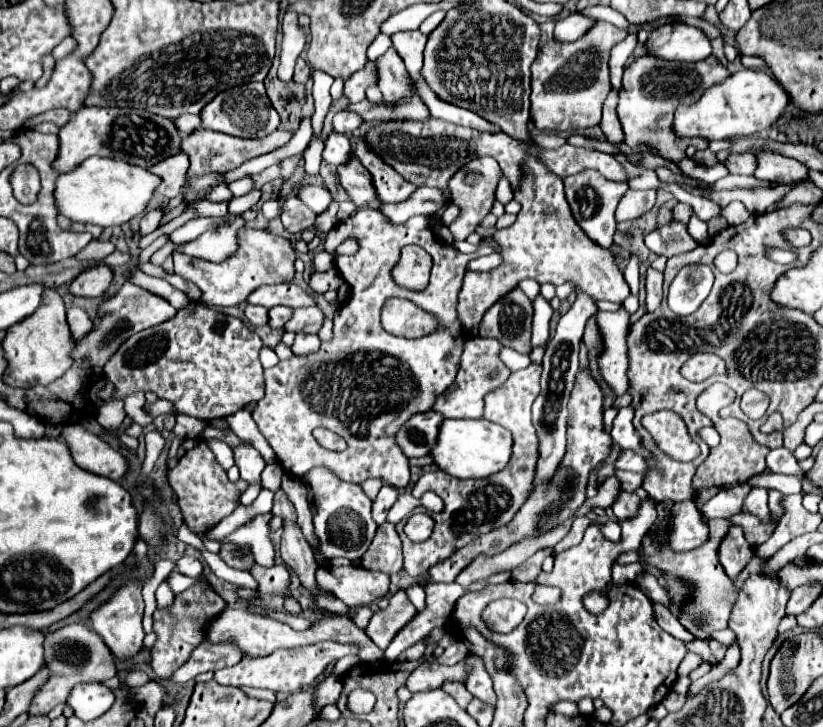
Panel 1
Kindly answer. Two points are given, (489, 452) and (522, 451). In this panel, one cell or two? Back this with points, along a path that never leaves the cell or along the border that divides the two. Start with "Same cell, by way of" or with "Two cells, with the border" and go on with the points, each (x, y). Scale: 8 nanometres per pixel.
Two cells, with the border (439, 469), (461, 479), (484, 479), (505, 469), (509, 461), (512, 460), (513, 434), (505, 426), (483, 418)

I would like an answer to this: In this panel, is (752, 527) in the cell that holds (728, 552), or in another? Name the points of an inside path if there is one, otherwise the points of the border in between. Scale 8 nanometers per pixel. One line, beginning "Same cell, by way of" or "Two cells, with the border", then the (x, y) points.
Two cells, with the border (732, 524), (737, 524), (739, 525), (739, 527), (741, 527), (745, 539), (749, 542), (749, 545), (751, 545), (752, 548), (754, 548)

